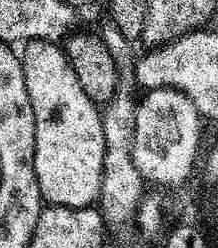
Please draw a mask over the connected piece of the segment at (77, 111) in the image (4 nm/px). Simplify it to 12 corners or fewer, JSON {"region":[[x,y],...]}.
{"region":[[59,43],[20,57],[43,203],[94,206],[106,151],[99,107]]}

